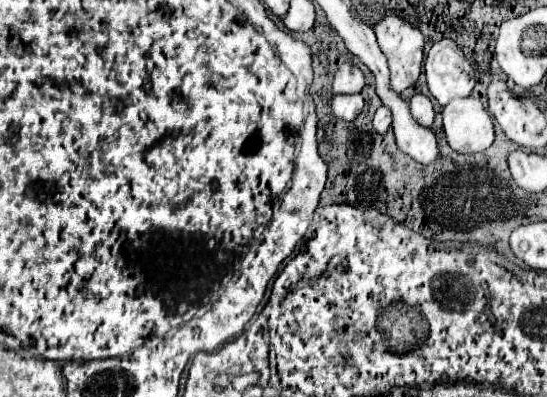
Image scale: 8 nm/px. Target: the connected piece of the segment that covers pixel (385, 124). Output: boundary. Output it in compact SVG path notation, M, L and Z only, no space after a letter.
M380 106L380 108L376 110L376 114L374 114L374 130L376 130L378 134L386 134L388 128L390 128L390 122L392 122L390 110L384 108L384 106Z

